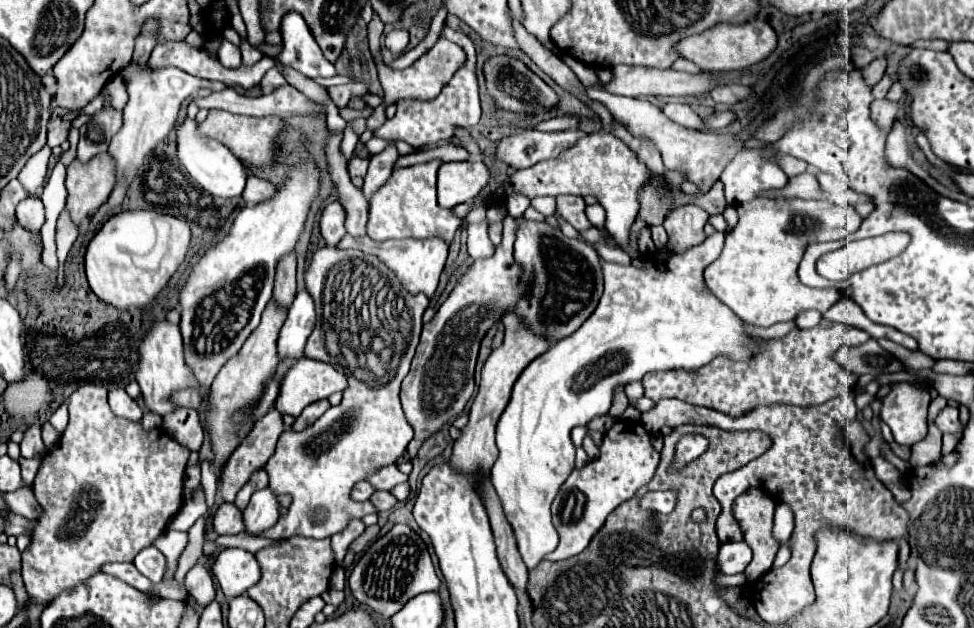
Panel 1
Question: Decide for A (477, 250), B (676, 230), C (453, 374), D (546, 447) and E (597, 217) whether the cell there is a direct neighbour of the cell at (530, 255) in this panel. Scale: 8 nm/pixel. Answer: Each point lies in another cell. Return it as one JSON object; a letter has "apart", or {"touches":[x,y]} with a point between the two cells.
{"A":"apart","B":"apart","C":{"touches":[517,264]},"D":{"touches":[593,310]},"E":"apart"}

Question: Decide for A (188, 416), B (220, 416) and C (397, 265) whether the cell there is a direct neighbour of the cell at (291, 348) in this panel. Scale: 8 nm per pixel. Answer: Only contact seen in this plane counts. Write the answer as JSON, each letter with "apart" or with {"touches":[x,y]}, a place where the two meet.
{"A":"apart","B":{"touches":[278,336]},"C":"apart"}

